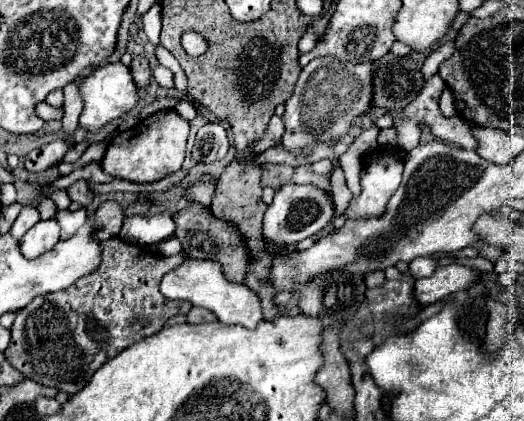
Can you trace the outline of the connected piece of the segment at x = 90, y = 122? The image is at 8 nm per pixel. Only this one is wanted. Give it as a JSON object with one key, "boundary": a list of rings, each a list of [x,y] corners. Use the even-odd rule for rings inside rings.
{"boundary":[[[112,62],[112,64],[104,64],[100,68],[94,68],[80,82],[80,96],[84,100],[84,110],[80,114],[80,124],[90,132],[98,132],[112,118],[126,116],[140,100],[138,88],[136,88],[136,84],[132,80],[132,74],[130,74],[130,68],[124,66],[122,62]]]}

